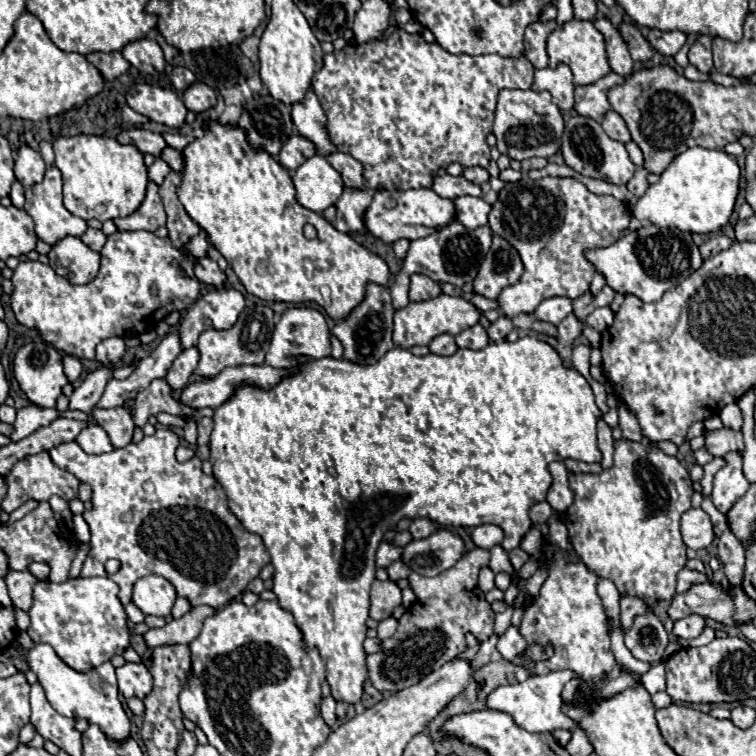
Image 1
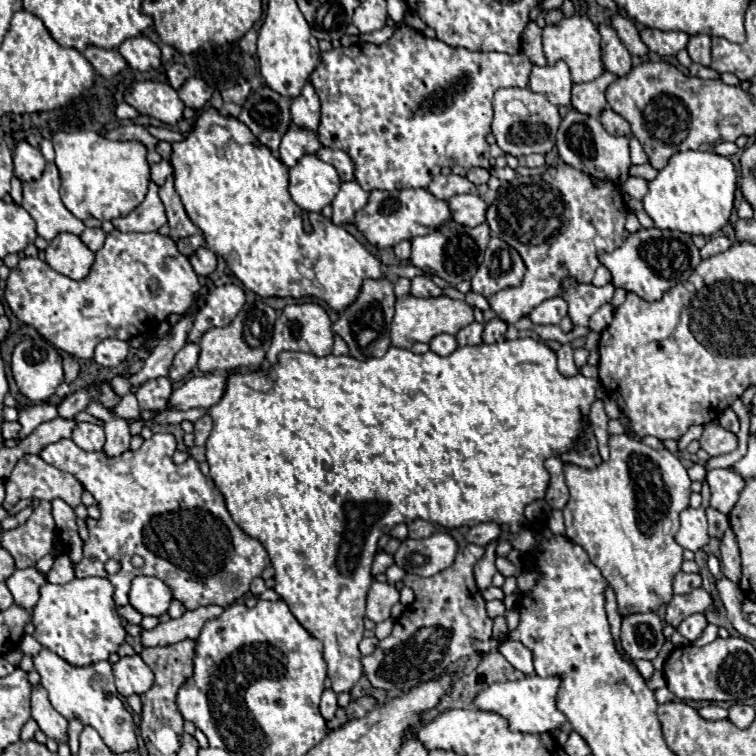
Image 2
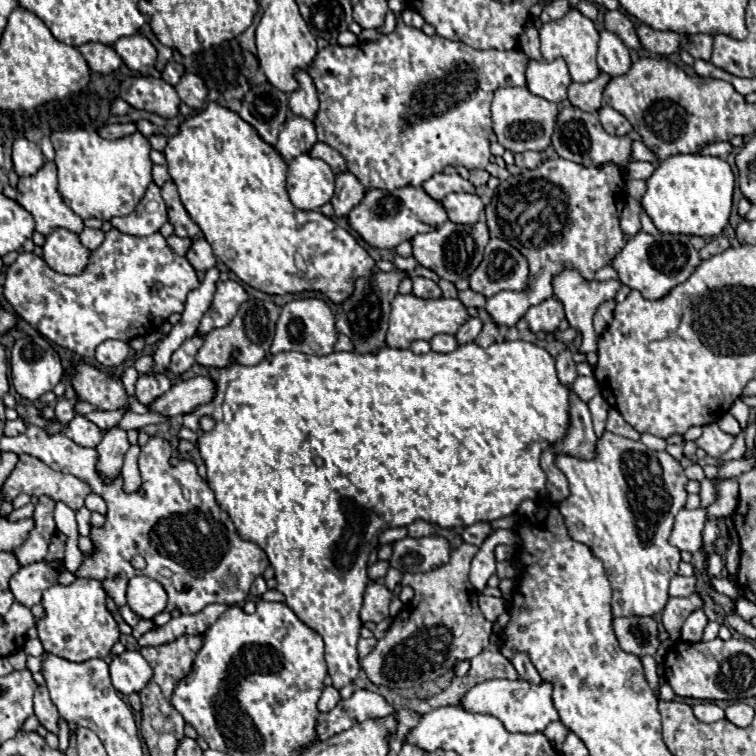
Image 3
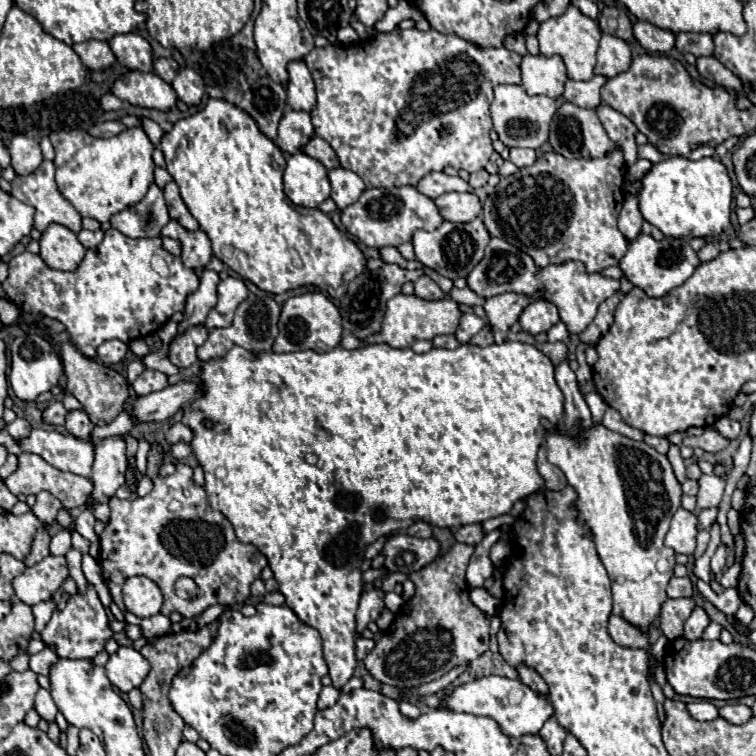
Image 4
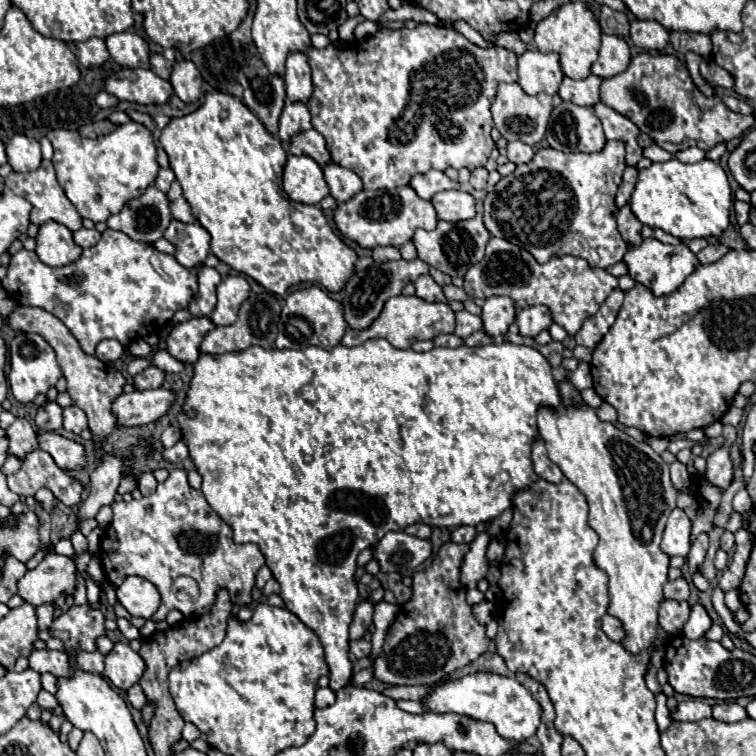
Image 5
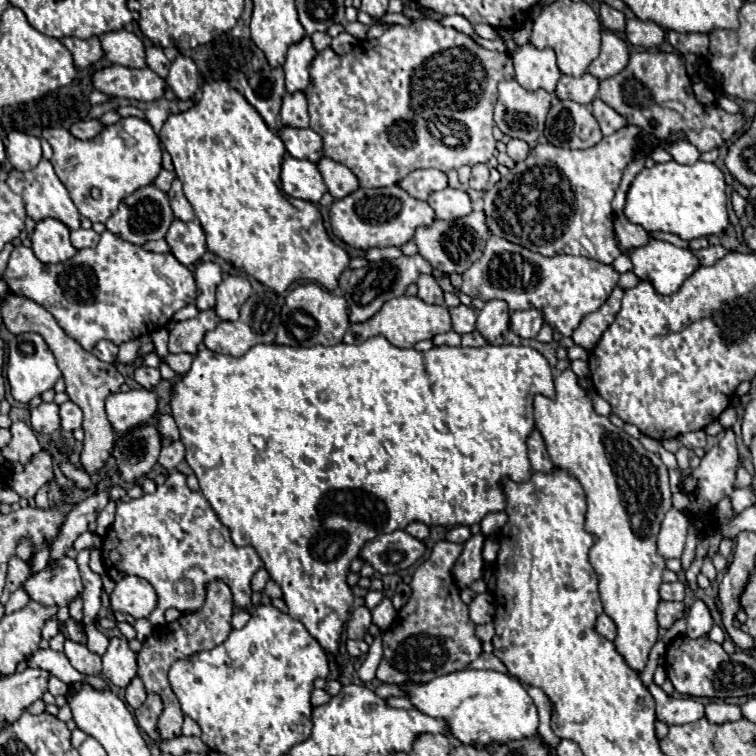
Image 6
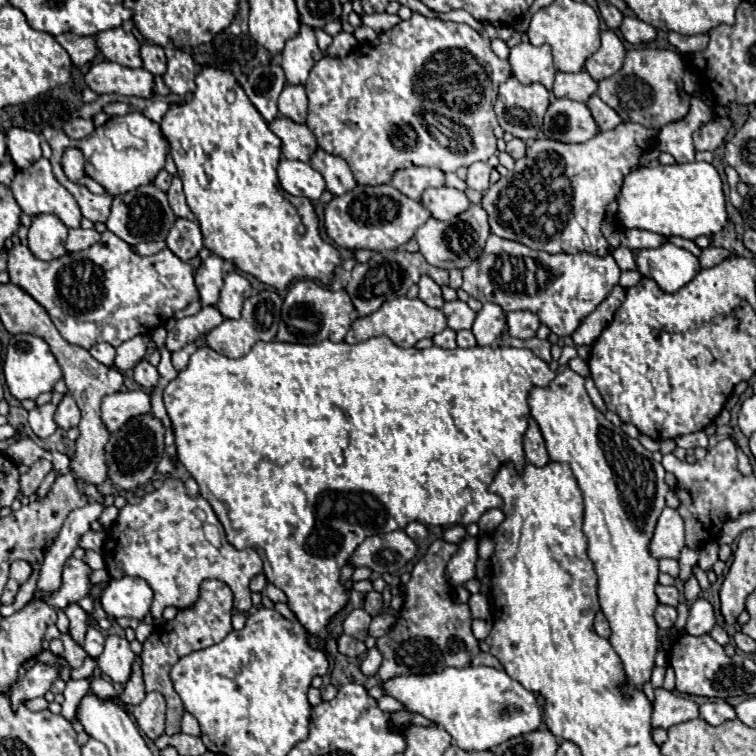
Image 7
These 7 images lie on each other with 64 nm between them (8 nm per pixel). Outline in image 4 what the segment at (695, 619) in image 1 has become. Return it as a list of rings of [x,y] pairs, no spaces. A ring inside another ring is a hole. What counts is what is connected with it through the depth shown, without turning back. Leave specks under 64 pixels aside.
[[[694,608],[694,612],[690,614],[690,618],[684,624],[684,638],[688,640],[700,640],[704,628],[710,624],[710,618],[706,616],[706,612],[702,608]]]

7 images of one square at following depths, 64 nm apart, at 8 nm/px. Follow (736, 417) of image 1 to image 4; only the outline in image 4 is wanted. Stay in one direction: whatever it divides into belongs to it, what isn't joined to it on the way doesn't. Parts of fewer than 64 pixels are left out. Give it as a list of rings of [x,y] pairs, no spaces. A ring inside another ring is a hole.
[[[722,416],[718,422],[716,422],[716,428],[720,434],[724,434],[726,438],[736,438],[740,434],[740,422],[738,420],[732,420],[728,416]]]

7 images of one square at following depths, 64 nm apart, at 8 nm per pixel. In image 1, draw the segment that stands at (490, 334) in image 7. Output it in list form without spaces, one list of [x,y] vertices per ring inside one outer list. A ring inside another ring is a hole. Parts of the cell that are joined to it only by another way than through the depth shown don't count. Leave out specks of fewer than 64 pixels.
[[[540,178],[540,180],[520,180],[514,184],[506,184],[496,204],[490,212],[490,228],[494,234],[506,238],[520,254],[524,262],[524,274],[514,284],[502,290],[498,296],[498,304],[504,310],[508,318],[514,318],[522,312],[532,314],[536,306],[552,296],[568,296],[568,298],[580,298],[584,292],[588,292],[590,282],[594,278],[592,264],[584,258],[582,250],[590,246],[610,246],[620,238],[620,232],[628,228],[630,212],[624,202],[616,200],[614,196],[596,196],[588,192],[588,188],[574,180],[574,178]]]

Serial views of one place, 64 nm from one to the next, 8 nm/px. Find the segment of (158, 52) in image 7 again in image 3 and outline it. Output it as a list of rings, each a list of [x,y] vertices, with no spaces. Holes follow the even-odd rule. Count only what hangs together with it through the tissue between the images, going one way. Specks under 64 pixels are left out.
[[[168,62],[166,66],[164,66],[164,70],[162,70],[162,78],[168,82],[168,84],[172,84],[172,86],[176,86],[178,82],[180,82],[180,76],[184,76],[184,66],[182,64],[178,64],[178,62]]]

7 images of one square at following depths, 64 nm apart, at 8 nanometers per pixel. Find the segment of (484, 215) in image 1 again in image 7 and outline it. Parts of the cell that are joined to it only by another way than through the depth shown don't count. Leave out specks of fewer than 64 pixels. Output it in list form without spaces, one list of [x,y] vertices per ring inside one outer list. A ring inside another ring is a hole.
[[[428,188],[422,196],[422,204],[432,212],[434,218],[438,220],[450,220],[458,216],[460,212],[466,212],[470,202],[464,192],[456,188]]]

